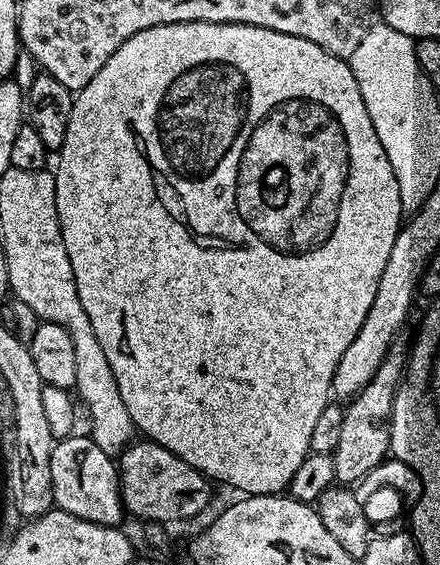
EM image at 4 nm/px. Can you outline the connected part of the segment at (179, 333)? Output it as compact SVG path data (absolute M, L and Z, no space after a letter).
M192 21L144 29L128 37L128 41L124 41L124 45L120 45L120 49L116 49L116 53L108 57L108 61L104 61L104 69L100 69L100 73L96 73L96 77L92 77L92 81L88 81L88 85L84 85L84 89L75 94L68 133L64 137L64 145L57 159L58 167L56 166L54 176L56 213L64 237L64 249L68 249L68 261L72 261L76 293L80 297L80 305L84 305L84 313L88 313L88 321L92 321L92 333L96 333L96 341L100 341L100 346L104 348L108 365L112 365L116 385L120 385L120 398L124 401L128 417L132 417L135 428L141 434L143 431L146 434L143 436L149 442L159 443L164 449L176 453L176 457L188 461L188 465L195 467L201 475L205 475L215 484L227 483L243 496L283 494L295 476L296 469L299 469L306 456L311 453L312 428L316 426L320 412L331 402L330 386L336 373L336 365L340 365L344 349L352 345L352 337L360 333L360 325L364 325L364 317L368 317L368 309L372 309L376 285L380 285L380 273L384 273L384 265L388 265L388 253L392 253L398 228L404 223L396 173L392 173L388 153L384 153L384 145L380 145L380 137L376 137L376 129L372 129L372 117L368 117L368 109L364 109L364 97L360 97L360 85L356 85L356 77L349 62L320 49L320 45L312 45L312 41L304 41L304 37L292 37L288 33L276 33L272 29L256 25Z

